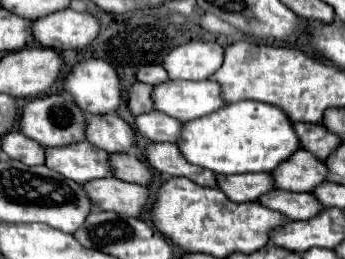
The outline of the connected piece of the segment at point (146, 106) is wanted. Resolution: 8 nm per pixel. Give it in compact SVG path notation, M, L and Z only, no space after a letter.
M137 82L129 90L129 108L133 114L147 114L153 110L153 100L151 100L153 86Z

